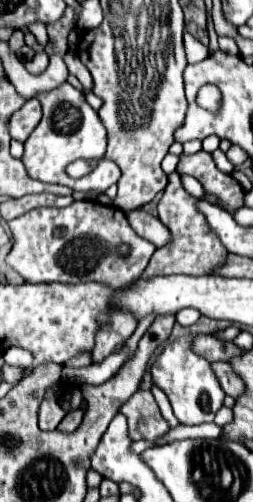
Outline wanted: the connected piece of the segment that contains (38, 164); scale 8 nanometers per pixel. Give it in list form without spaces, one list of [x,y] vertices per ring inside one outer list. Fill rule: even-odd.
[[[63,82],[61,86],[39,92],[35,96],[41,106],[43,106],[43,118],[37,124],[37,128],[31,132],[31,136],[25,140],[25,154],[21,162],[25,164],[27,172],[35,180],[43,182],[55,182],[55,184],[65,184],[71,190],[77,192],[105,192],[109,186],[119,182],[119,166],[105,156],[105,146],[107,146],[107,132],[105,126],[101,124],[97,112],[87,104],[85,94],[71,86],[69,82]],[[75,160],[95,160],[95,168],[83,176],[83,178],[71,178],[65,168],[75,162]]]

